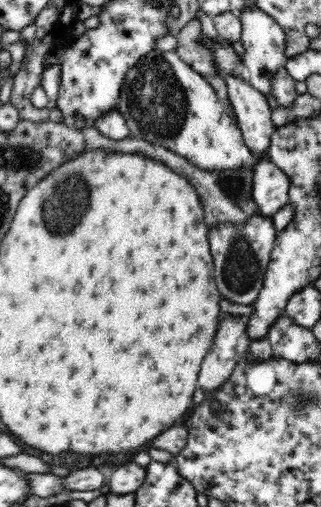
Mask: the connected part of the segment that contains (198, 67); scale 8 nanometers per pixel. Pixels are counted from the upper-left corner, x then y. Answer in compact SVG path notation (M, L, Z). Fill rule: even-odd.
M195 18L176 34L176 49L173 53L184 61L192 70L206 77L215 75L214 64L212 64L212 54L208 50L202 48L202 44L198 42L202 35L200 25Z

